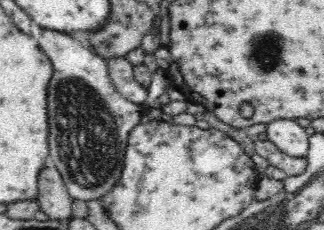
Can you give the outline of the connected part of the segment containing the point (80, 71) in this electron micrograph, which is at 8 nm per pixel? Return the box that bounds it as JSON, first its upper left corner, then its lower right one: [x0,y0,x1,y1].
[34,26,142,201]

